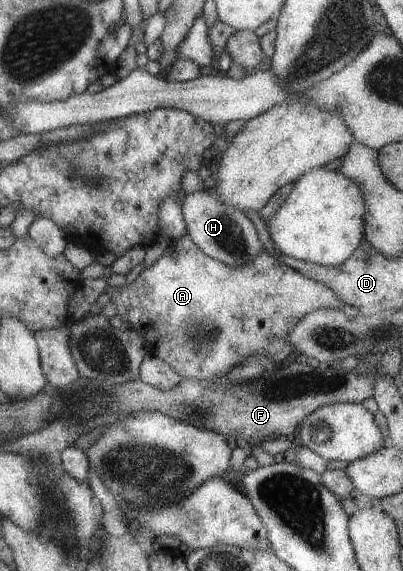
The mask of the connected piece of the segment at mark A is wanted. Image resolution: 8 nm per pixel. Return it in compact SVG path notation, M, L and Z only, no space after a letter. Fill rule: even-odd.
M187 234L169 240L161 257L143 269L135 282L117 288L106 285L103 292L110 296L109 303L127 329L143 338L147 350L173 368L182 379L191 381L219 380L253 354L269 356L273 362L279 362L293 351L287 336L297 320L317 308L337 309L343 305L327 286L303 277L267 252L259 252L255 260L243 268L233 268L203 255Z

